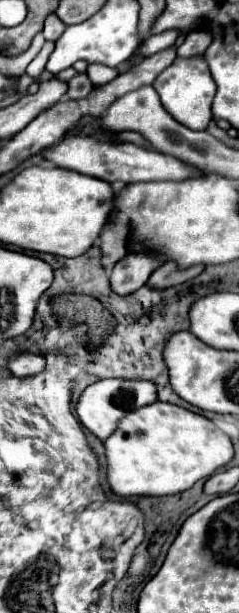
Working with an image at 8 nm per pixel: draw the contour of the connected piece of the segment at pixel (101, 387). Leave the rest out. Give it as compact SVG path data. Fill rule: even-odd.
M105 378L97 380L81 394L77 402L77 416L97 438L105 440L117 428L119 420L129 412L157 400L157 386L151 380L127 380L127 378Z

